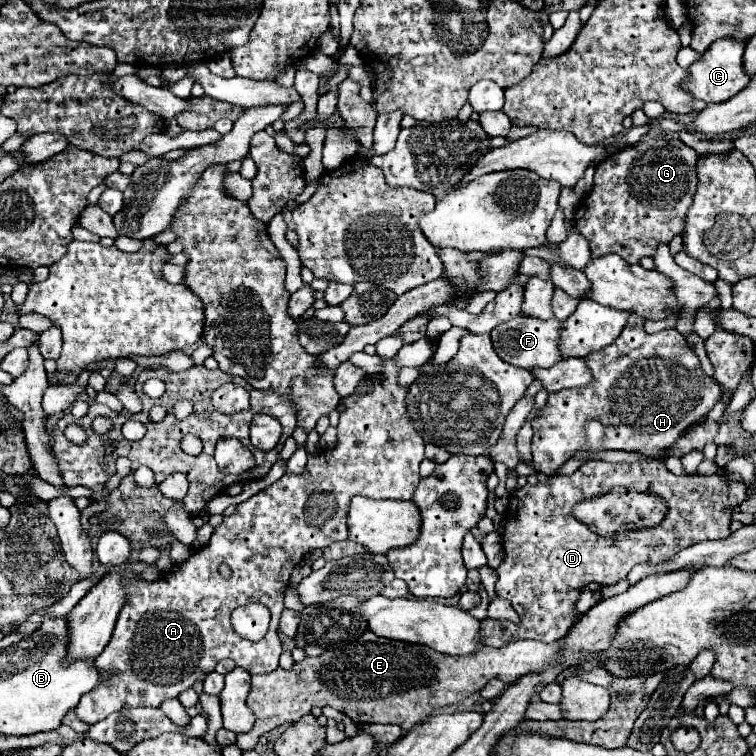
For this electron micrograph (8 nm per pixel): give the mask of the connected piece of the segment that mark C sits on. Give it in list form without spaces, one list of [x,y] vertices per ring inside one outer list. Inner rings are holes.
[[[718,39],[714,41],[708,51],[690,67],[690,75],[684,83],[684,87],[698,99],[706,101],[706,103],[720,103],[720,101],[726,101],[730,97],[734,97],[738,91],[742,91],[748,81],[750,81],[750,75],[746,73],[744,69],[744,47],[746,47],[746,41],[738,41],[738,39]]]

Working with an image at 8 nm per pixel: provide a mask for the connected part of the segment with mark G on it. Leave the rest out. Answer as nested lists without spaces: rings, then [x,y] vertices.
[[[650,129],[634,147],[612,155],[606,163],[596,167],[594,187],[582,201],[574,215],[574,225],[586,239],[590,239],[592,257],[614,251],[628,263],[638,263],[642,257],[652,257],[654,243],[668,243],[674,235],[684,231],[684,217],[696,191],[696,161],[698,153],[680,139],[670,139],[660,129]]]

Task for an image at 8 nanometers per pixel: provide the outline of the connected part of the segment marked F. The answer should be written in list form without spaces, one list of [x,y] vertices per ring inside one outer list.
[[[516,315],[514,319],[500,323],[498,327],[492,329],[492,343],[494,349],[498,353],[500,359],[504,359],[510,365],[522,367],[522,369],[534,369],[534,367],[552,367],[554,363],[558,363],[562,359],[560,353],[560,329],[562,323],[552,317],[548,321],[542,319],[534,319],[530,315]]]

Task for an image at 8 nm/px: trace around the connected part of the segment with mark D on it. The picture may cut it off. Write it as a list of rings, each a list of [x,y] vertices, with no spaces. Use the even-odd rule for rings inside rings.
[[[594,461],[594,463],[584,463],[576,473],[568,475],[568,477],[550,477],[550,481],[546,483],[538,483],[536,487],[534,485],[524,485],[516,491],[510,493],[510,505],[508,505],[508,511],[506,511],[506,525],[504,525],[504,535],[502,535],[502,547],[504,547],[504,561],[500,563],[500,567],[496,569],[496,575],[498,575],[498,581],[496,581],[496,595],[502,597],[502,599],[508,599],[512,603],[512,607],[516,609],[520,621],[518,623],[512,623],[512,621],[503,619],[503,620],[493,620],[491,618],[486,618],[481,622],[480,630],[480,641],[484,645],[490,645],[490,647],[502,647],[506,645],[508,641],[518,641],[518,639],[536,639],[536,641],[548,641],[552,643],[554,639],[560,639],[568,633],[568,629],[572,627],[575,621],[578,619],[579,615],[574,609],[576,601],[579,599],[579,590],[578,587],[590,583],[590,581],[596,581],[596,583],[604,583],[604,585],[610,585],[610,583],[616,583],[620,581],[622,577],[628,575],[628,571],[638,565],[638,563],[658,563],[666,557],[674,557],[678,551],[682,551],[684,547],[688,545],[694,545],[694,543],[700,543],[700,541],[706,541],[706,539],[724,539],[731,534],[730,524],[731,524],[731,514],[732,509],[736,505],[740,505],[746,497],[748,497],[748,483],[742,479],[742,481],[726,481],[724,475],[712,475],[712,477],[706,477],[706,475],[674,475],[666,469],[666,465],[662,461],[642,461],[642,463],[608,463],[608,461]],[[612,487],[634,487],[634,489],[642,489],[642,491],[652,491],[654,495],[658,495],[660,499],[664,499],[668,503],[668,517],[662,519],[658,525],[654,527],[646,527],[646,529],[632,529],[632,531],[626,531],[626,533],[620,533],[620,535],[596,535],[592,533],[584,523],[580,523],[574,515],[572,515],[572,509],[576,503],[580,501],[586,501],[586,499],[594,499],[598,495],[604,495],[608,493]]]

